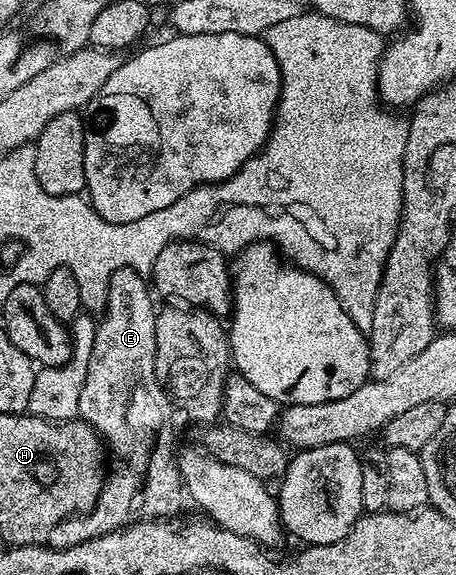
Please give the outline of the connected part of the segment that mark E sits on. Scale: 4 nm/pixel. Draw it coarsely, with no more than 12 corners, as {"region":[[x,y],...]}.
{"region":[[109,281],[78,418],[119,468],[46,546],[69,549],[185,503],[157,303]]}

